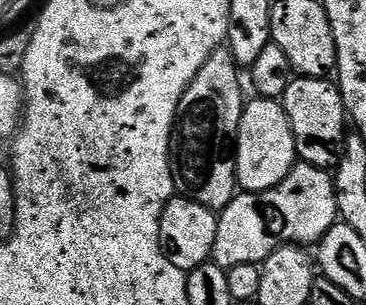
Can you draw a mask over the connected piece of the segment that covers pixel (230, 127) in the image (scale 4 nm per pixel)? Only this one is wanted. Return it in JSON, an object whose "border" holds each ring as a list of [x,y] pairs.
{"border":[[[228,47],[215,49],[203,62],[197,76],[187,86],[177,107],[177,117],[173,123],[173,133],[169,143],[169,165],[173,175],[174,189],[189,200],[199,202],[214,210],[225,208],[233,201],[238,191],[237,162],[235,159],[235,137],[241,121],[241,111],[245,109],[246,97],[241,97],[241,80],[237,63]]]}

